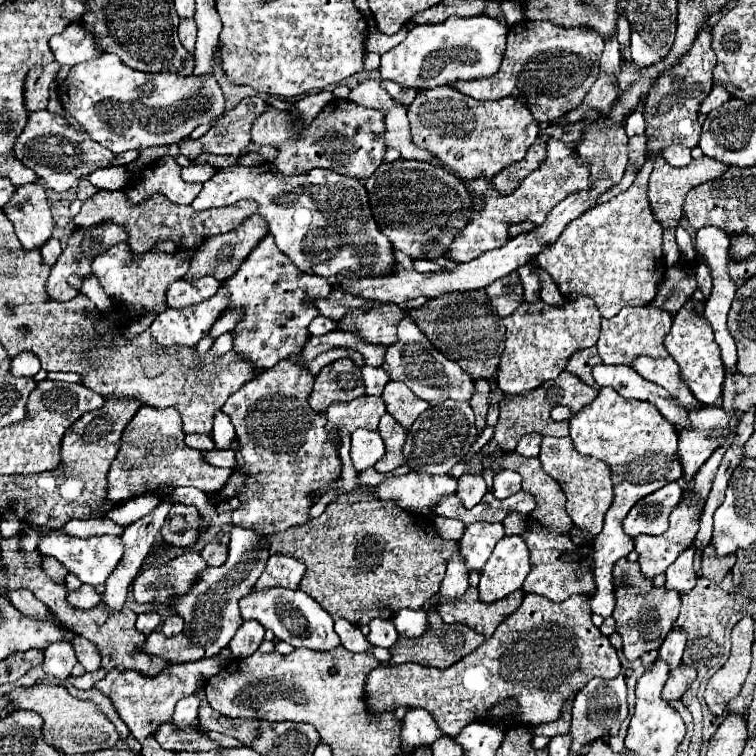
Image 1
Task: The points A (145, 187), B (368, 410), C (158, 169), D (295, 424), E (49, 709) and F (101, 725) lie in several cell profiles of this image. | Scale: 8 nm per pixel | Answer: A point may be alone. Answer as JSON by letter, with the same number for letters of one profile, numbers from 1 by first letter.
{"A":1,"B":2,"C":1,"D":3,"E":4,"F":4}

